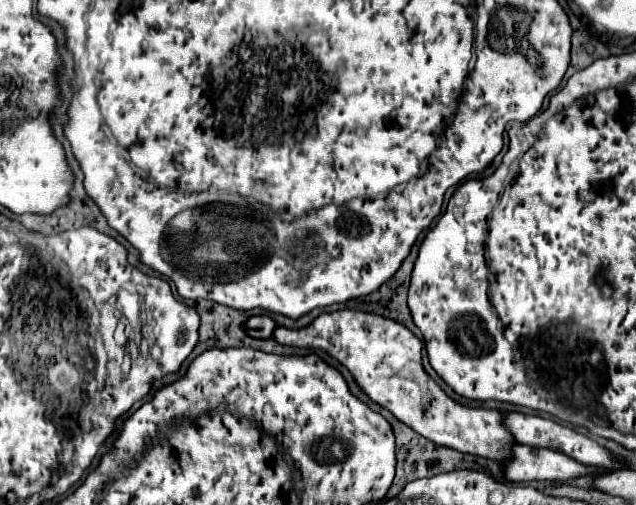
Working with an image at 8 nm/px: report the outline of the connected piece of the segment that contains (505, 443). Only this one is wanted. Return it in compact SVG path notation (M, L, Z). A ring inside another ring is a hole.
M342 309L334 313L322 313L302 329L276 327L274 339L282 345L322 349L328 355L336 357L342 365L348 367L358 385L374 403L392 411L402 423L436 445L486 459L512 457L516 439L506 427L504 415L496 409L464 407L450 399L422 367L422 341L398 321L374 313ZM422 381L432 393L432 403L428 407L422 407Z

